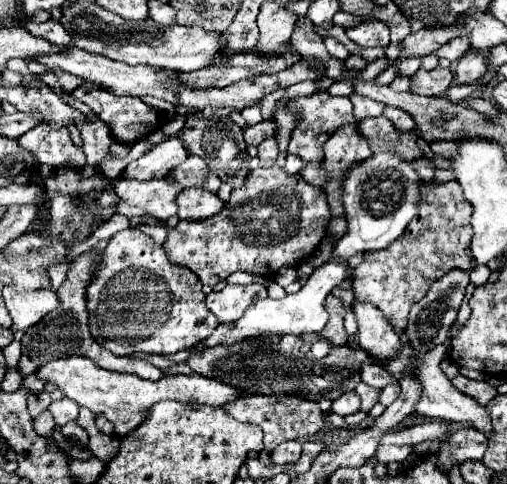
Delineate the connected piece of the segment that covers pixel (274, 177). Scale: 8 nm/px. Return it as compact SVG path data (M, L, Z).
M258 167L248 177L240 189L232 191L230 201L224 209L204 221L180 221L164 243L168 259L176 265L192 269L204 285L214 287L216 283L228 279L234 271L260 273L266 279L272 279L280 267L300 265L322 241L330 221L330 209L326 207L326 193L316 191L310 183L304 183L302 175L290 175L282 167Z

